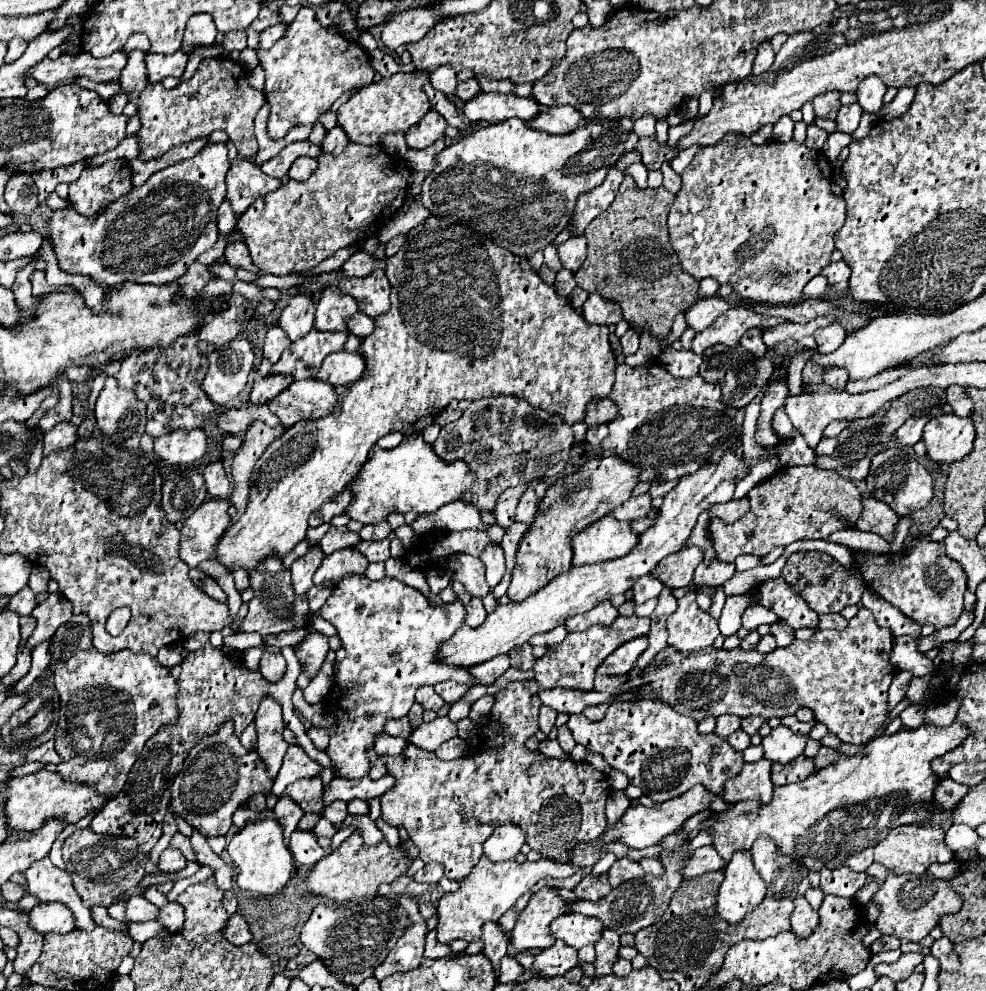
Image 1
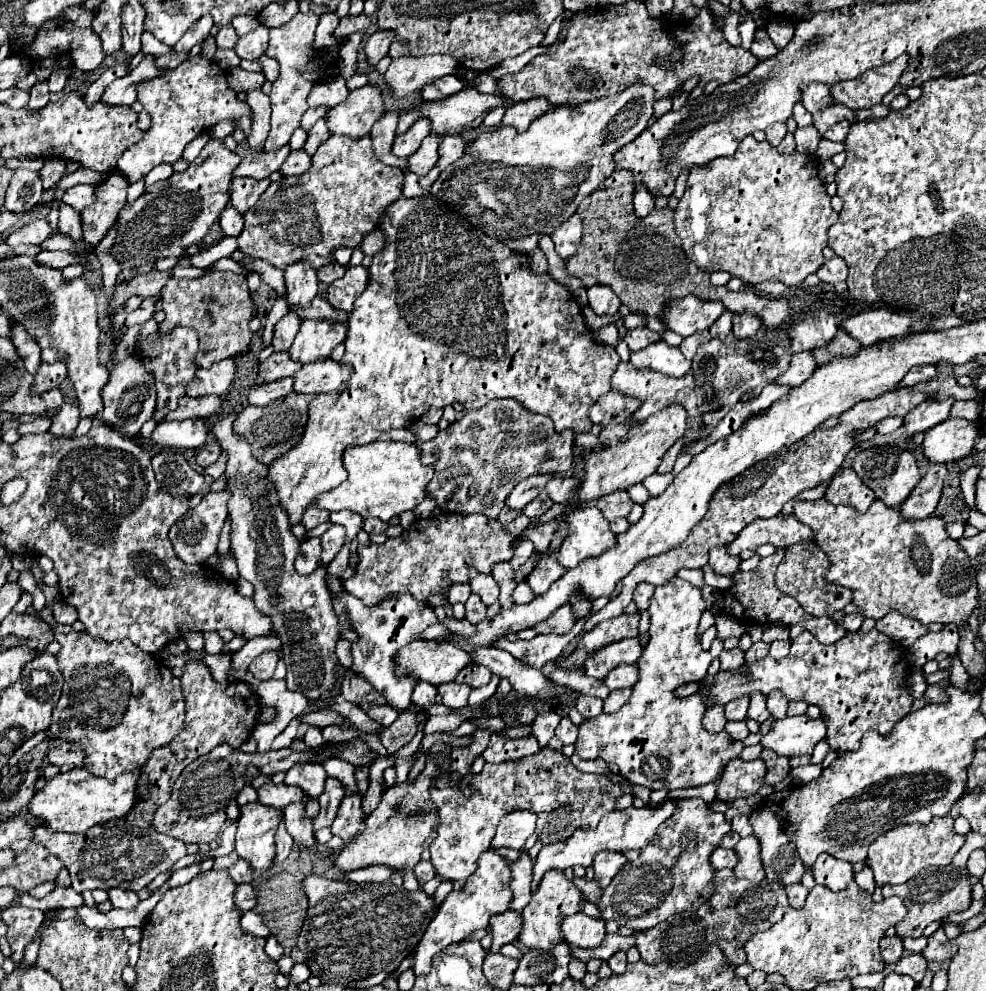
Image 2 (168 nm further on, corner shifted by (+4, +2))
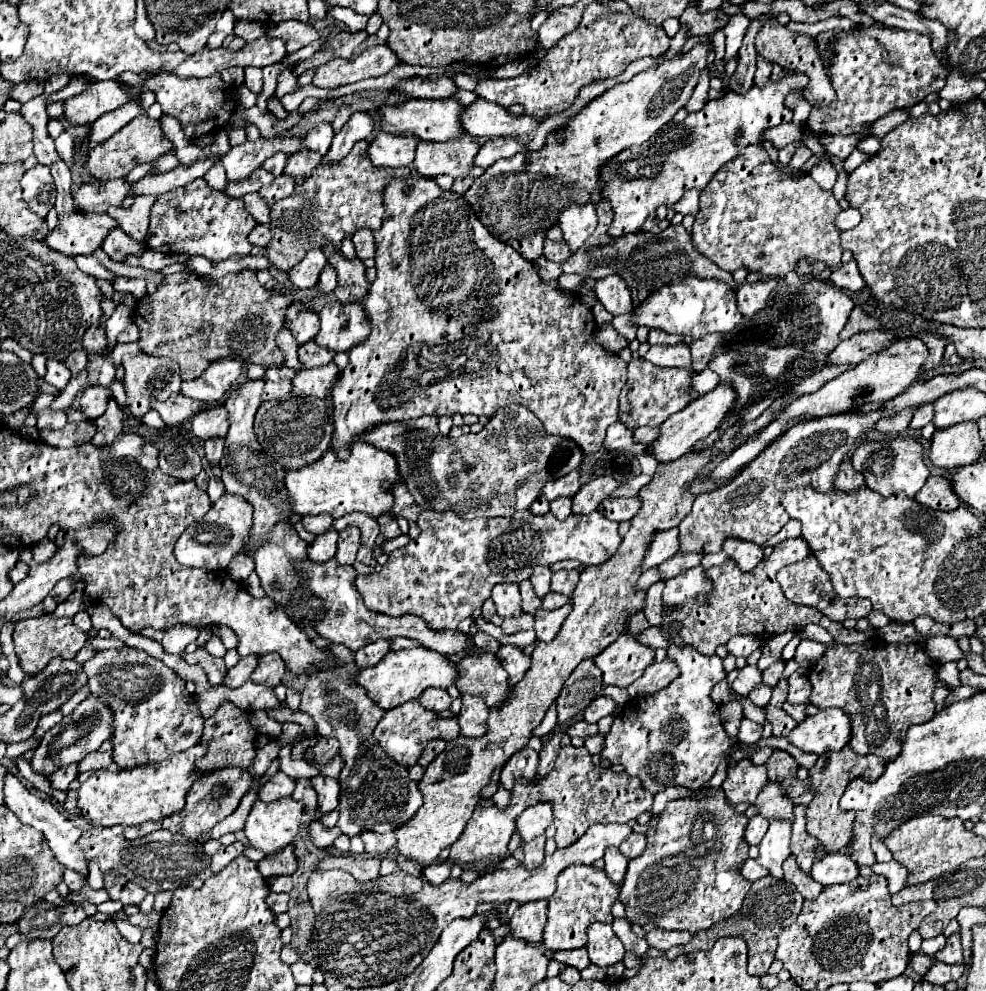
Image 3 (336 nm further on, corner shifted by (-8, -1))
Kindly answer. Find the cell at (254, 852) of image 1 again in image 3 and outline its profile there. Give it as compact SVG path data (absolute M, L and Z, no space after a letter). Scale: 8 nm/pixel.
M289 797L277 799L273 803L257 801L247 817L243 831L251 847L271 857L295 839L297 829L301 825L301 817L301 805L297 805L297 801Z

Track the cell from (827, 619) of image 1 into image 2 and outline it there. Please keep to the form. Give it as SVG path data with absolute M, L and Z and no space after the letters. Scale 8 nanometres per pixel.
M847 614L839 624L841 624L843 628L847 628L849 632L857 632L857 630L861 628L861 624L863 624L863 618L861 618L859 614Z

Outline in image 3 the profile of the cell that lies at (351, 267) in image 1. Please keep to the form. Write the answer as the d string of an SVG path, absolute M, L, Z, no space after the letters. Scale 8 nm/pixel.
M325 265L323 273L321 273L321 277L319 277L319 289L325 291L325 293L329 293L329 291L333 291L335 287L337 287L337 271L335 271L331 265Z

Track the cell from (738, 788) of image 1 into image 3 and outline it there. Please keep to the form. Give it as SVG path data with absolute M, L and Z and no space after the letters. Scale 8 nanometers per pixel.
M743 759L727 769L727 779L721 787L731 803L755 803L767 783L767 767L755 765L751 759Z

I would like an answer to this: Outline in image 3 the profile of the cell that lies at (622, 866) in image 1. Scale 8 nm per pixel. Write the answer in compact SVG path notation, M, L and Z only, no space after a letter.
M613 847L613 849L605 851L603 859L605 859L605 873L607 873L607 877L615 885L621 885L623 877L625 877L625 871L627 871L627 863L629 863L627 857L623 857L617 847Z

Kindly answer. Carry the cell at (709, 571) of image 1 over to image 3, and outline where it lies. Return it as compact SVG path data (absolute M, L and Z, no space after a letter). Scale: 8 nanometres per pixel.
M725 541L723 551L737 563L741 571L753 571L763 559L763 549L759 545L749 545L747 541Z

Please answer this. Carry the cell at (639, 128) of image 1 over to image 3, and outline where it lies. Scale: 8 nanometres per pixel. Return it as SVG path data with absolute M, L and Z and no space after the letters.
M703 69L701 75L699 75L699 83L697 83L697 87L693 89L693 95L691 95L691 99L687 101L685 109L687 109L689 113L701 109L701 107L707 103L707 91L709 91L709 69Z

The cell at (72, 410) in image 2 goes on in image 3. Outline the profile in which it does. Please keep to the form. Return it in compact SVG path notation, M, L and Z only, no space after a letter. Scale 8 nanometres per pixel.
M87 387L81 395L81 413L87 419L97 419L105 411L105 397L111 397L109 387Z

